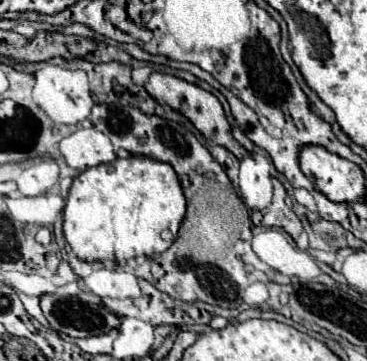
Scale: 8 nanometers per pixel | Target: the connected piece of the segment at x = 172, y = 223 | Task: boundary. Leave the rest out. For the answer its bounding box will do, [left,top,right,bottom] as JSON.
[63,157,186,261]

